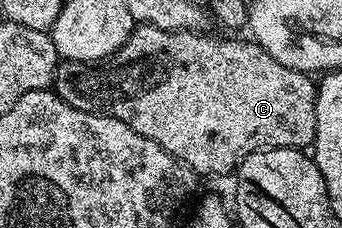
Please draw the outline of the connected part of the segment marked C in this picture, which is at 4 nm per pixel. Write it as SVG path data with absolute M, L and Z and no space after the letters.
M151 25L137 26L126 41L126 45L122 45L122 49L114 52L109 59L102 59L99 63L61 62L56 69L55 93L58 97L62 97L62 101L66 101L66 105L74 105L74 109L114 117L118 121L130 125L130 129L134 129L134 133L142 133L142 137L150 137L150 141L162 145L162 149L166 149L166 153L179 159L185 167L189 167L200 177L204 177L204 175L213 177L235 172L240 162L250 153L267 151L270 147L311 148L316 141L316 93L318 90L313 76L302 71L286 69L286 65L278 65L278 61L274 61L274 57L270 57L270 53L266 53L266 49L262 49L256 42L249 41L247 38L245 38L246 40L211 39L210 36L211 34L208 33L194 31L167 31Z

